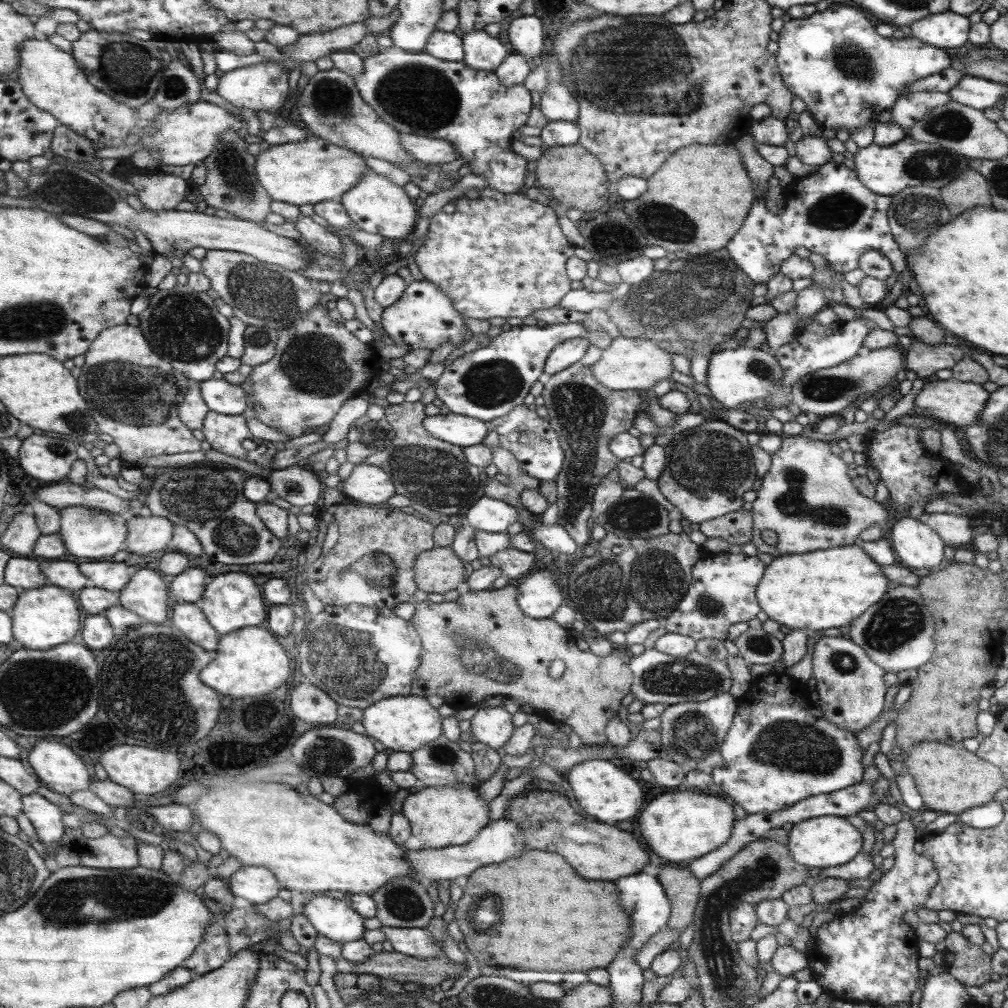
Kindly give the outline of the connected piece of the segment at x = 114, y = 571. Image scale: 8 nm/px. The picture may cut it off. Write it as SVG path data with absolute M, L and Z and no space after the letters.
M85 562L81 564L80 570L91 578L96 588L105 588L111 592L123 590L137 572L135 566L127 566L125 562Z

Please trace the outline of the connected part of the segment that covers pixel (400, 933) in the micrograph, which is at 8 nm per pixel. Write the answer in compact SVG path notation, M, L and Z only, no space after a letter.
M382 925L386 940L393 950L405 956L426 959L436 957L441 953L441 946L436 946L424 928L395 928Z

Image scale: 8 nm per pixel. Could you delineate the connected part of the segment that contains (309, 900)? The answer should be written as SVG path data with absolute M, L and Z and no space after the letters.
M325 893L306 895L302 913L323 936L339 943L361 940L365 934L363 916L343 899Z

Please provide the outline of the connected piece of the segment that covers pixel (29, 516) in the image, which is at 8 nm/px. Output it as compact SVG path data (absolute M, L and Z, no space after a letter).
M29 510L17 513L9 529L1 538L3 548L17 553L19 557L30 557L35 552L35 544L41 538L41 530L35 522L35 514Z

